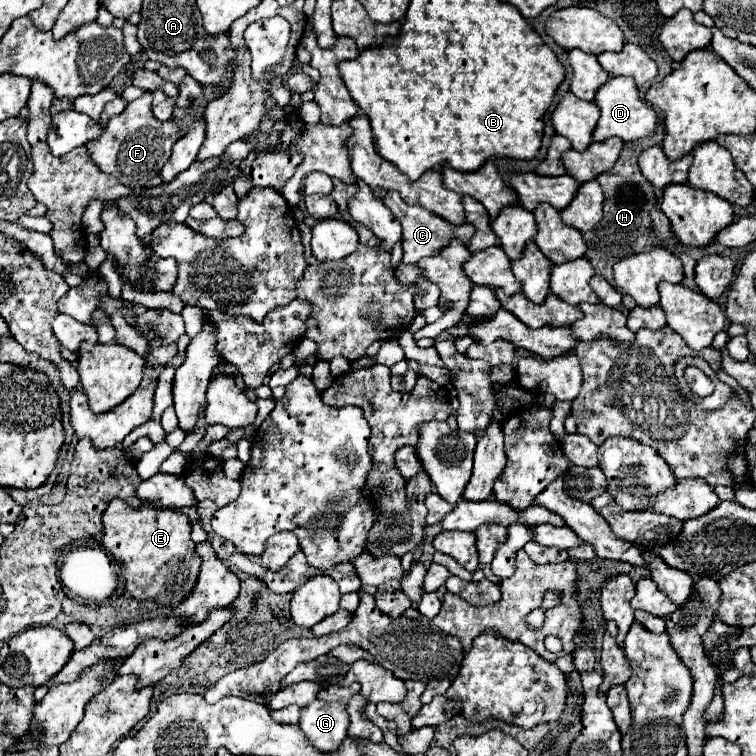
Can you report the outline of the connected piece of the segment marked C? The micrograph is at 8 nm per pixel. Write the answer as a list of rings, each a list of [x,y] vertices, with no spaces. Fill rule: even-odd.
[[[386,192],[386,196],[380,198],[394,214],[394,218],[402,224],[402,248],[404,248],[404,264],[416,264],[420,258],[424,256],[434,256],[438,254],[438,250],[442,246],[448,244],[450,238],[460,238],[464,244],[468,244],[470,236],[474,234],[474,226],[472,224],[462,224],[462,226],[454,226],[446,220],[442,220],[440,216],[434,216],[432,212],[420,208],[420,206],[406,206],[406,202],[400,198],[398,192]]]

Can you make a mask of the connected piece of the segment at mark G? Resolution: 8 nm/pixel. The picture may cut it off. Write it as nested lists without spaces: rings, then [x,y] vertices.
[[[314,700],[300,714],[300,730],[306,740],[324,754],[332,754],[348,736],[350,716],[344,704]]]

